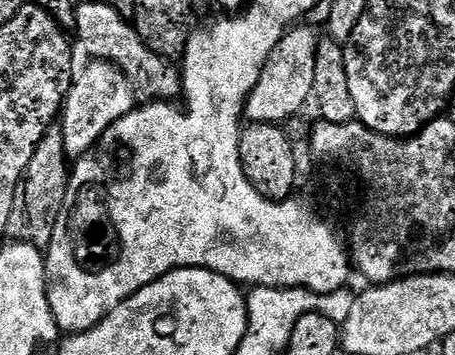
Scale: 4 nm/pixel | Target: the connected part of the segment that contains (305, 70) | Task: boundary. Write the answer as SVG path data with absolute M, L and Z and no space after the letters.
M298 27L288 30L264 64L244 107L244 116L248 122L257 125L280 124L310 100L319 37L307 27Z

